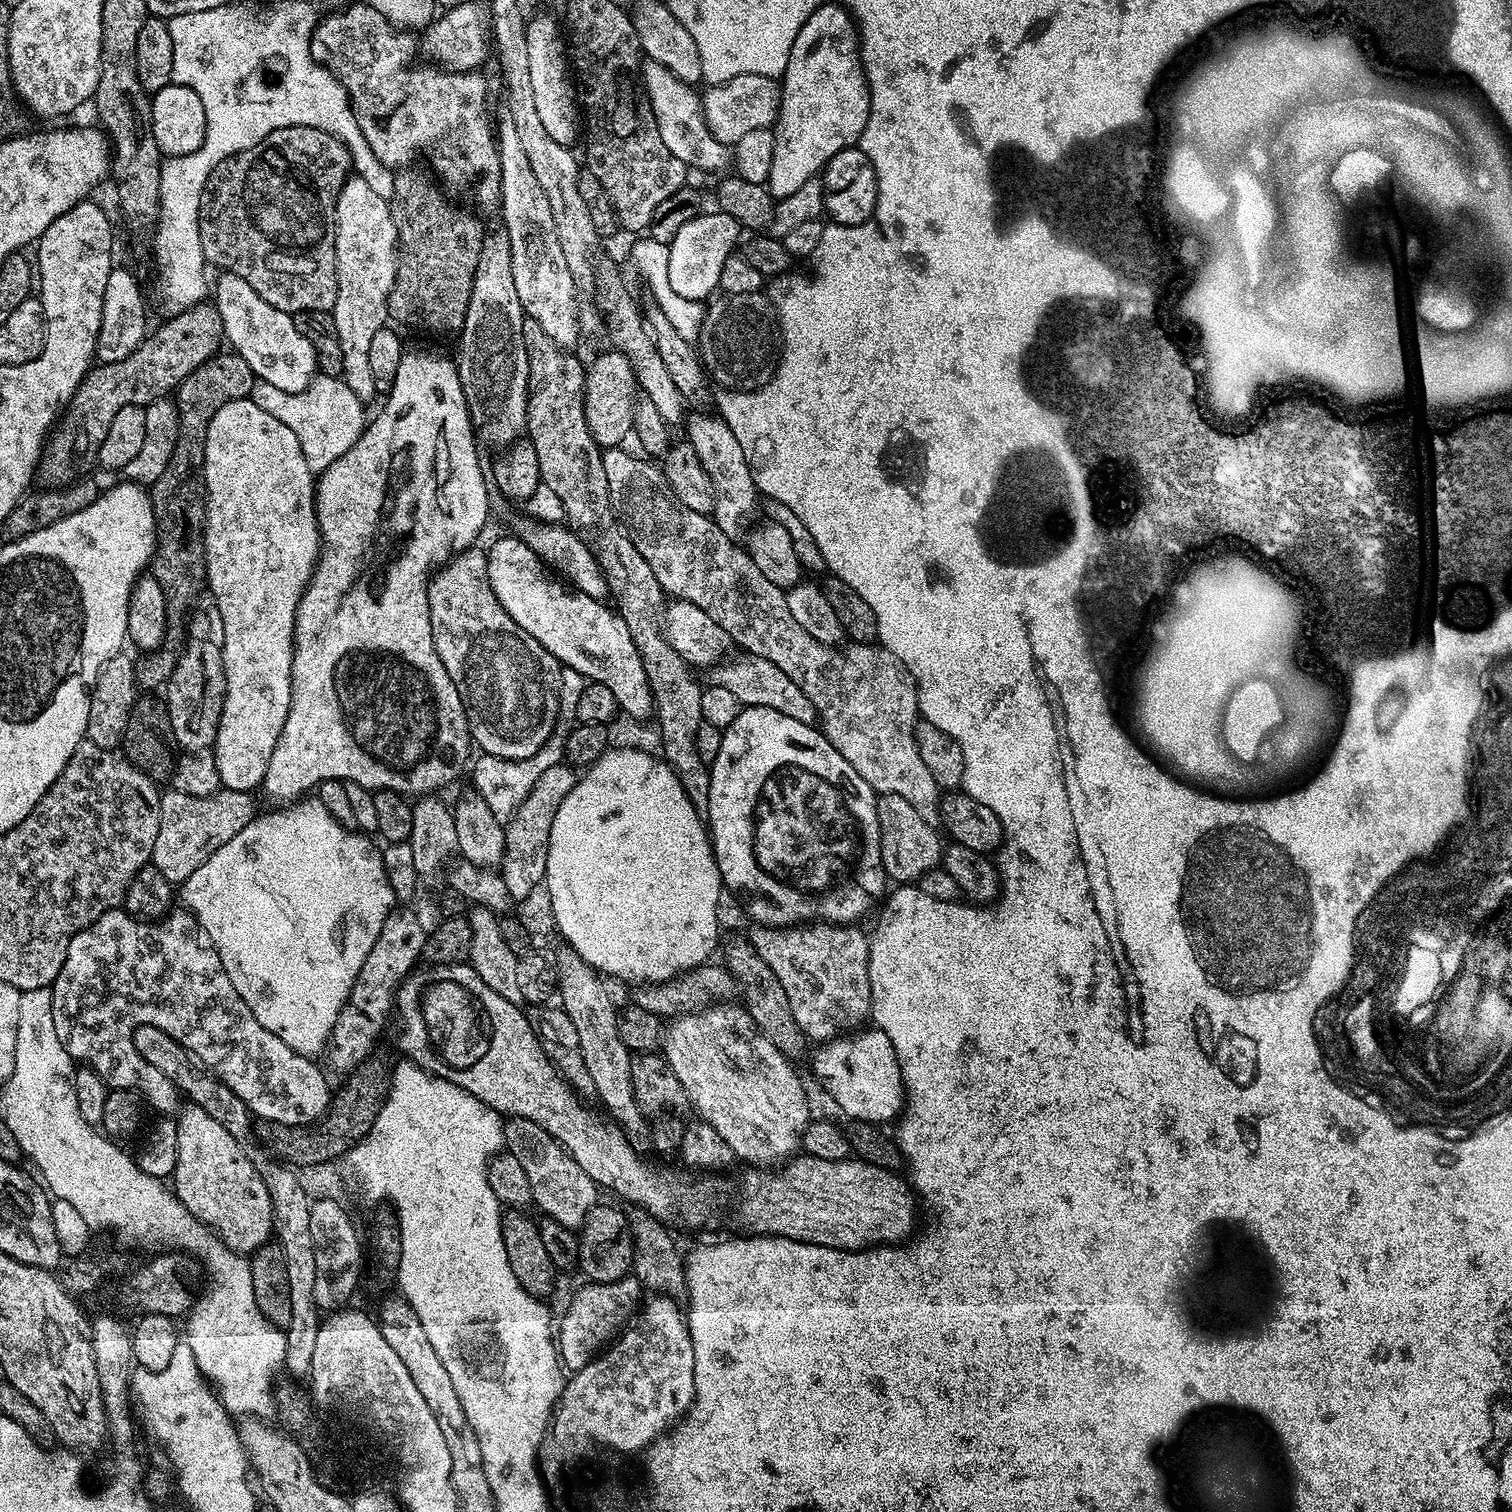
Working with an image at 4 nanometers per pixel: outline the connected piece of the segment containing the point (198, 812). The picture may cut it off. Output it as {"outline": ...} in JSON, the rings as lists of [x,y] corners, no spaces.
{"outline":[[[171,790],[165,791],[160,798],[158,838],[154,841],[150,863],[158,870],[162,870],[162,878],[166,878],[169,884],[183,885],[184,880],[190,878],[190,874],[194,874],[194,870],[198,870],[198,866],[202,866],[202,862],[206,862],[206,858],[210,858],[210,854],[214,854],[214,850],[218,850],[218,846],[226,846],[226,842],[230,842],[230,838],[234,838],[234,834],[238,834],[238,830],[242,830],[242,826],[246,826],[252,821],[254,818],[252,798],[254,798],[252,792],[221,790],[212,796],[191,796]]]}

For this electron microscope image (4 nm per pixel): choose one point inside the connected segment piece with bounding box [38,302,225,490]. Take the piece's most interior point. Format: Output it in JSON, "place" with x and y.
{"place":[165,358]}

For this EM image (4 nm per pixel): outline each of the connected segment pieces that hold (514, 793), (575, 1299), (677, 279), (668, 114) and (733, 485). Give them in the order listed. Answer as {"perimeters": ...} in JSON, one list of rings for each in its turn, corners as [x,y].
{"perimeters":[[[[561,667],[559,676],[559,718],[556,720],[556,730],[552,733],[548,743],[538,750],[537,754],[528,759],[510,760],[498,758],[496,755],[481,753],[476,762],[473,761],[472,778],[475,791],[481,795],[490,810],[499,820],[509,819],[516,812],[517,806],[526,798],[526,794],[533,788],[538,780],[552,766],[563,763],[564,740],[569,737],[577,721],[578,700],[572,700],[572,704],[564,704],[564,688],[568,688],[568,667]]],[[[635,1275],[623,1276],[613,1284],[588,1282],[585,1285],[585,1288],[573,1294],[564,1317],[558,1320],[558,1351],[563,1367],[568,1370],[584,1368],[591,1360],[595,1360],[601,1349],[637,1315],[642,1304],[642,1289]]],[[[704,210],[700,215],[690,218],[690,222],[686,222],[686,226],[674,234],[668,245],[670,288],[676,298],[707,301],[719,289],[722,262],[733,255],[732,243],[741,239],[742,225],[733,216],[719,210],[711,211]]],[[[649,59],[641,63],[639,79],[658,122],[658,134],[662,134],[662,142],[666,142],[666,150],[670,150],[670,154],[674,154],[674,158],[681,160],[689,169],[701,168],[704,172],[723,173],[723,168],[730,164],[730,148],[718,142],[708,129],[702,100],[698,94],[696,96],[696,90],[670,74],[666,66]]],[[[700,410],[691,414],[693,416],[689,415],[686,420],[686,442],[694,450],[698,462],[702,462],[702,470],[706,470],[712,483],[714,506],[710,515],[722,530],[722,534],[726,534],[734,542],[739,541],[749,527],[747,516],[758,508],[758,493],[754,478],[750,474],[750,466],[742,454],[742,446],[738,446],[738,438],[734,438],[734,430],[730,430],[730,426],[726,426],[726,422],[721,420],[719,415],[703,416],[705,413]]]]}

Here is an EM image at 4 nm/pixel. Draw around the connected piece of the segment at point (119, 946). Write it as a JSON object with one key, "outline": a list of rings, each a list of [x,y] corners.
{"outline":[[[112,908],[106,914],[98,917],[90,926],[86,926],[81,932],[70,938],[70,946],[66,950],[62,970],[51,986],[54,1030],[58,1030],[58,1038],[62,1038],[64,1049],[69,1052],[73,1061],[83,1062],[87,1067],[92,1068],[106,1084],[109,1080],[116,1080],[117,1086],[120,1084],[120,1036],[132,1036],[132,1032],[140,1024],[149,1024],[157,1027],[158,1030],[165,1031],[170,1038],[176,1039],[209,1073],[216,1076],[245,1103],[253,1117],[260,1120],[269,1120],[275,1124],[287,1122],[297,1126],[319,1121],[324,1113],[328,1111],[328,1106],[332,1103],[334,1095],[333,1089],[331,1087],[328,1089],[328,1080],[324,1077],[323,1070],[315,1064],[315,1059],[290,1050],[290,1046],[286,1046],[286,1042],[282,1042],[282,1038],[278,1038],[278,1034],[270,1034],[270,1030],[266,1030],[266,1026],[262,1026],[262,1022],[258,1022],[258,1018],[254,1018],[250,1006],[246,1006],[246,1002],[242,1002],[238,990],[234,990],[234,982],[230,982],[218,954],[211,946],[204,945],[203,948],[200,945],[201,937],[198,935],[196,917],[187,910],[176,911],[169,911],[158,920],[146,920],[131,916],[130,913],[120,908]]]}

